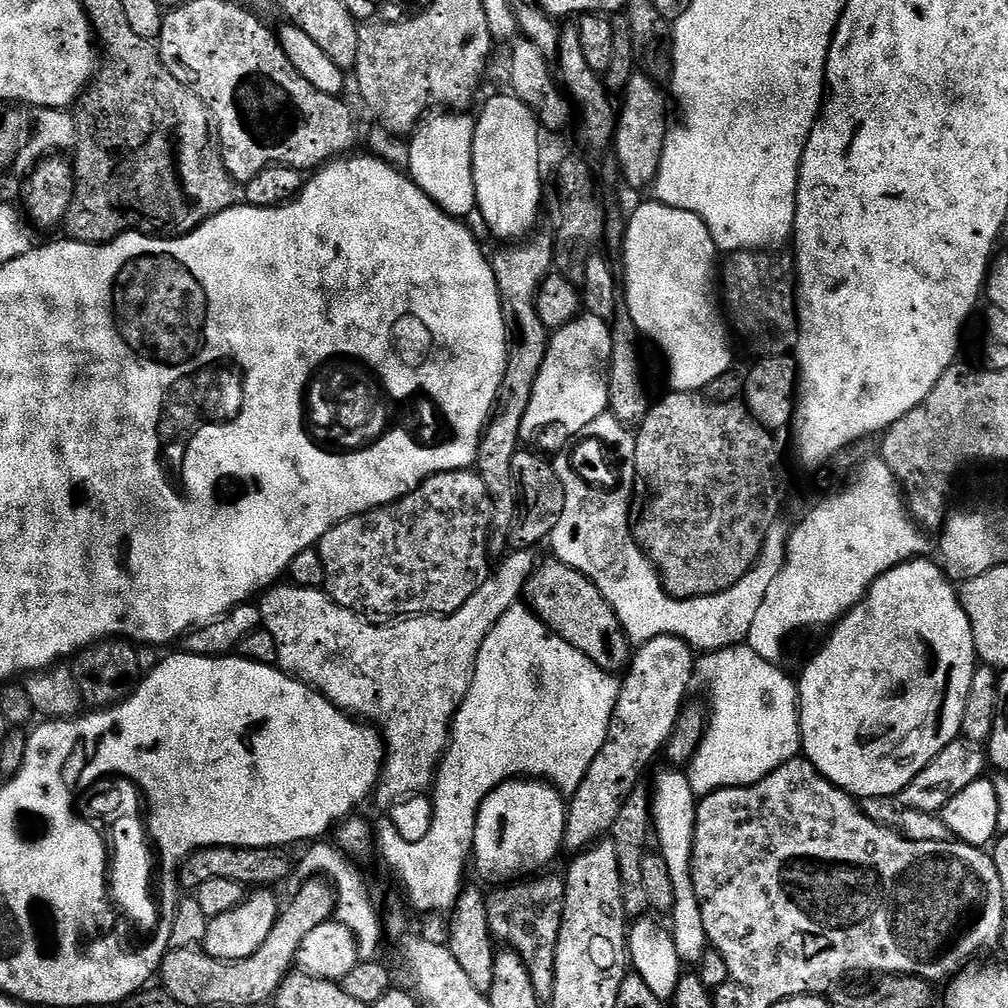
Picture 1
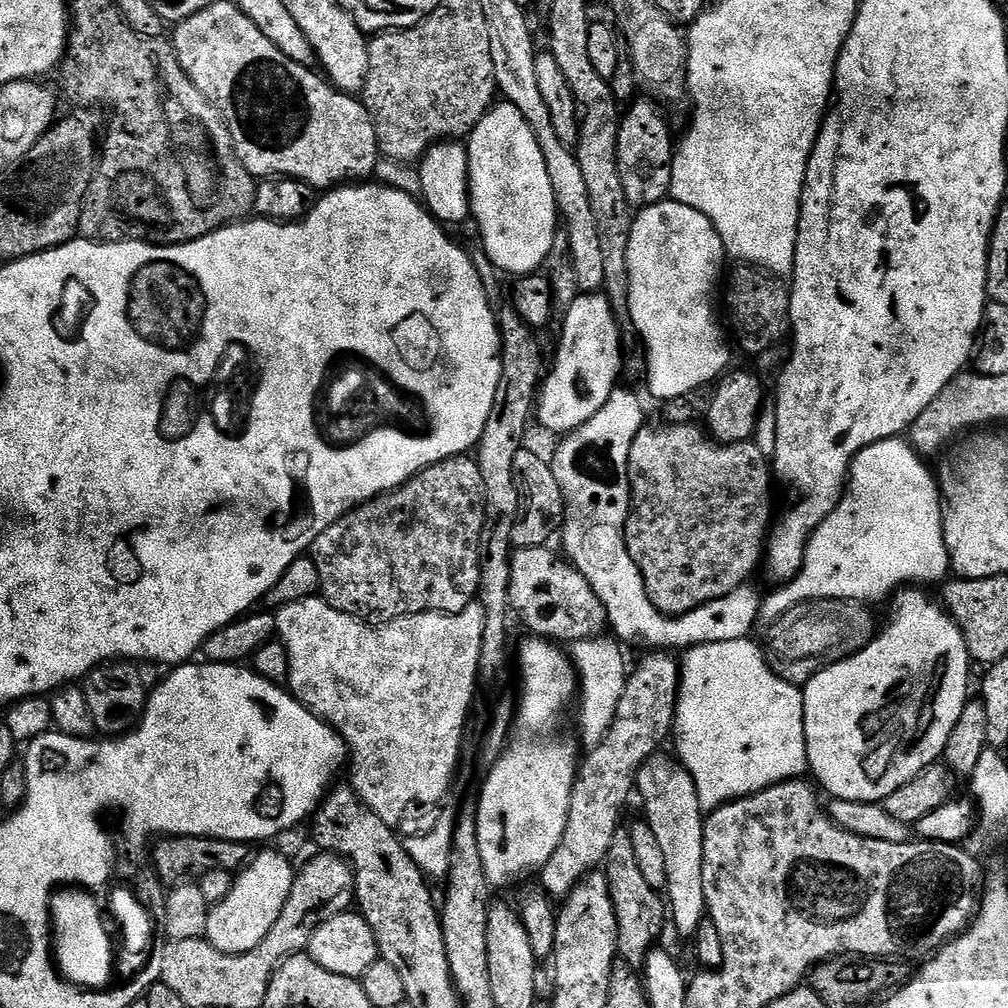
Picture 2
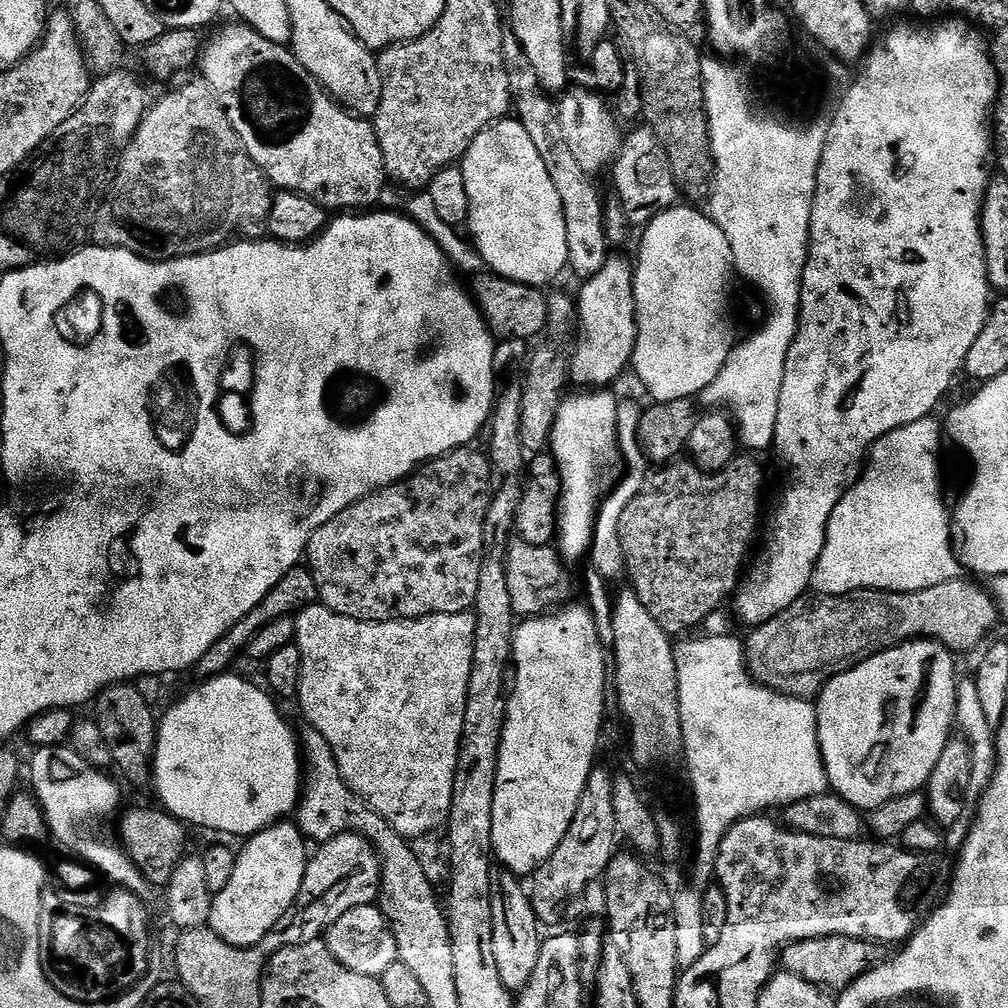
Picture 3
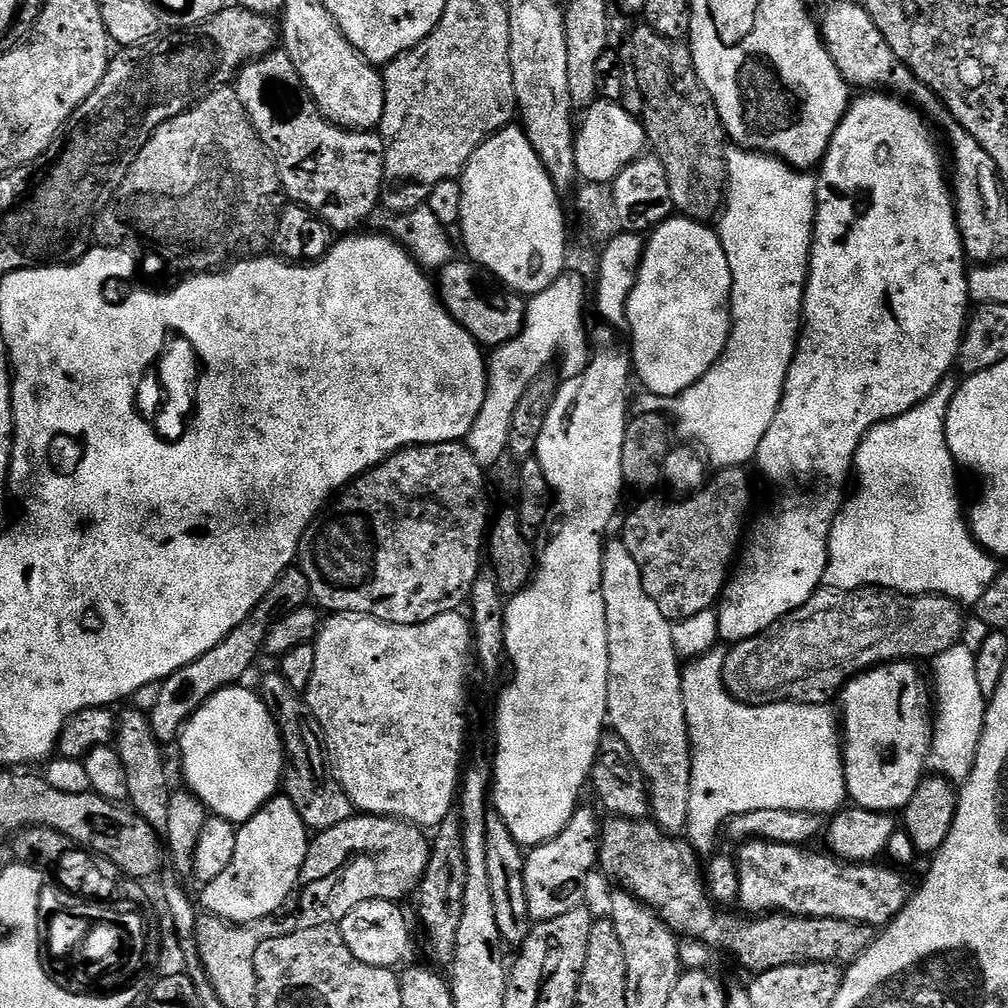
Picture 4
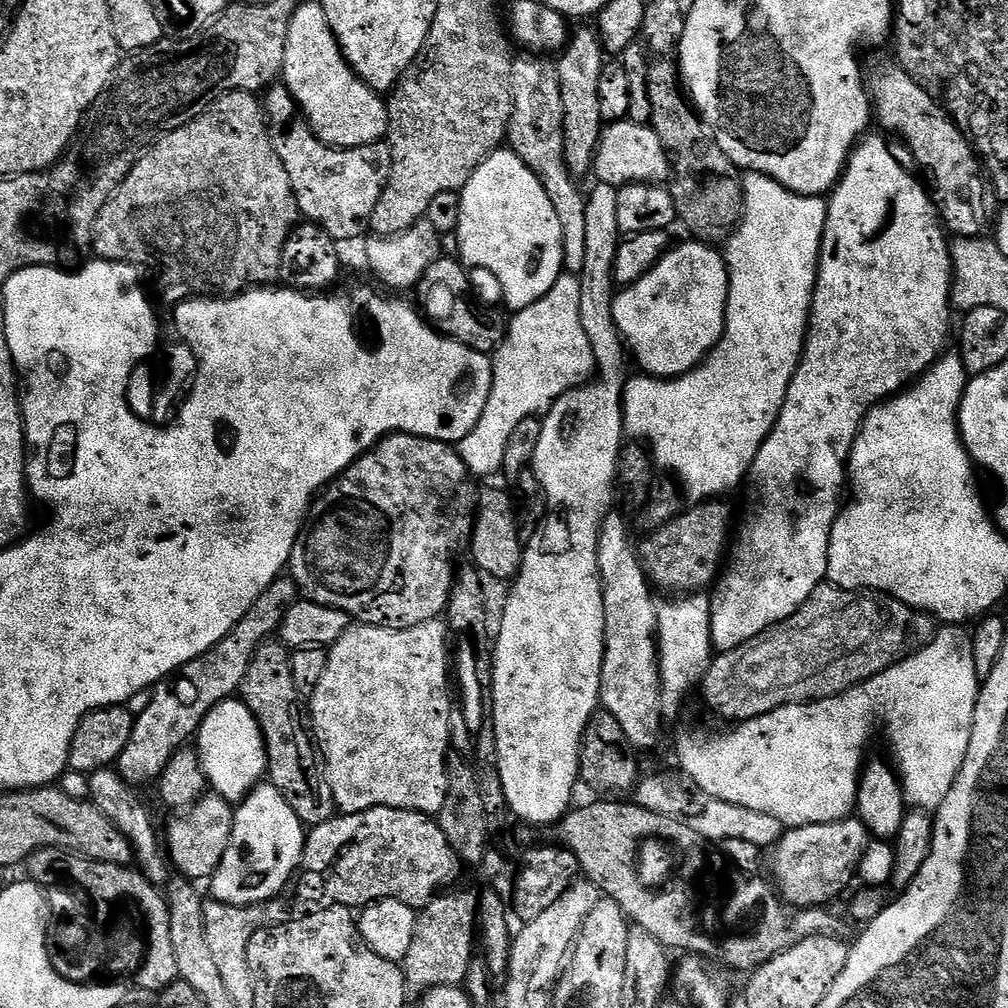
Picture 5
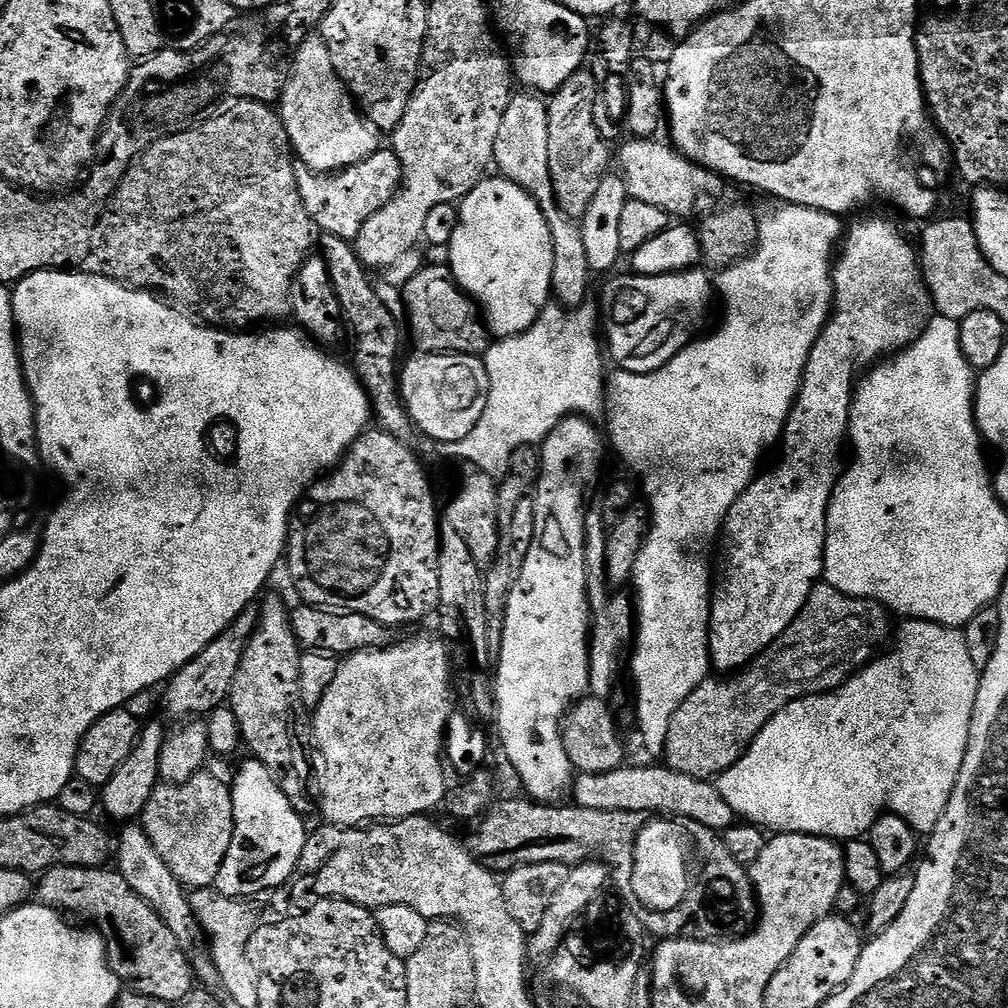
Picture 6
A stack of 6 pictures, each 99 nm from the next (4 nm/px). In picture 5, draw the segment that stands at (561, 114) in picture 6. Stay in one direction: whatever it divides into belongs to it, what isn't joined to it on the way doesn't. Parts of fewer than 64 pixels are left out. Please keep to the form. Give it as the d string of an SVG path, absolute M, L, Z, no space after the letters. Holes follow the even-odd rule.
M595 27L580 28L571 33L566 47L559 53L556 73L562 90L564 115L564 161L573 176L583 178L593 171L596 148L600 144L602 117L598 102L598 82L604 73L606 53L600 45L600 35Z

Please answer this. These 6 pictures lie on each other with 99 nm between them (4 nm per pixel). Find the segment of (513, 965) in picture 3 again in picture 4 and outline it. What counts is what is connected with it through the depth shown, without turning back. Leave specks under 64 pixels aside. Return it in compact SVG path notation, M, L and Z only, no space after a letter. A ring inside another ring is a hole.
M494 808L486 814L486 870L489 871L490 890L493 891L495 921L501 939L508 945L522 944L530 931L526 910L525 853L512 836L502 816Z

